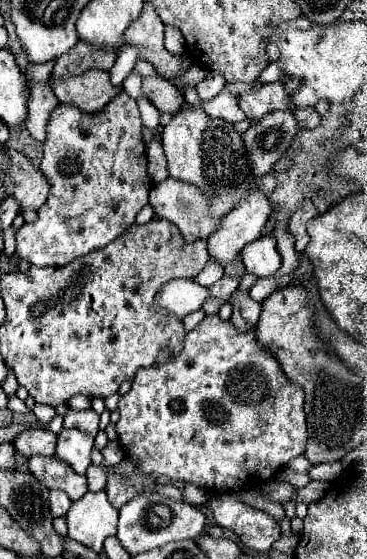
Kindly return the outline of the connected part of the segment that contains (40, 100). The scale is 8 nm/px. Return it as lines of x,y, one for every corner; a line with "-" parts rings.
32,85
30,87
30,101
28,101
28,119
26,119
26,127
30,131
30,135
42,143
46,139
46,125
50,121
50,113
60,105
56,101
56,97
52,97
50,85

